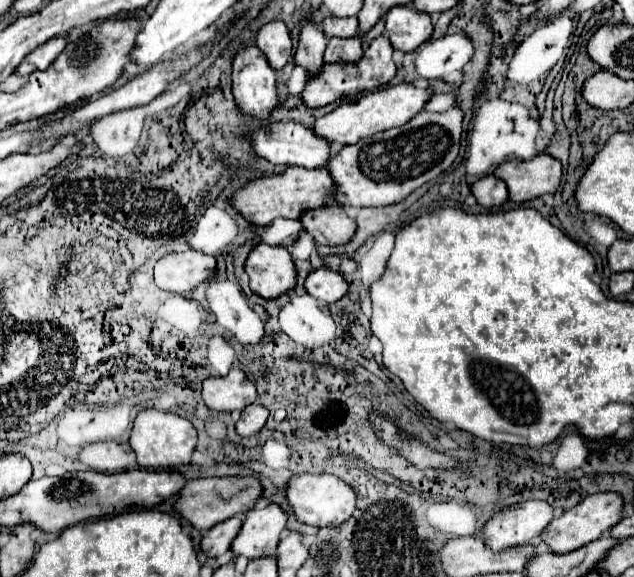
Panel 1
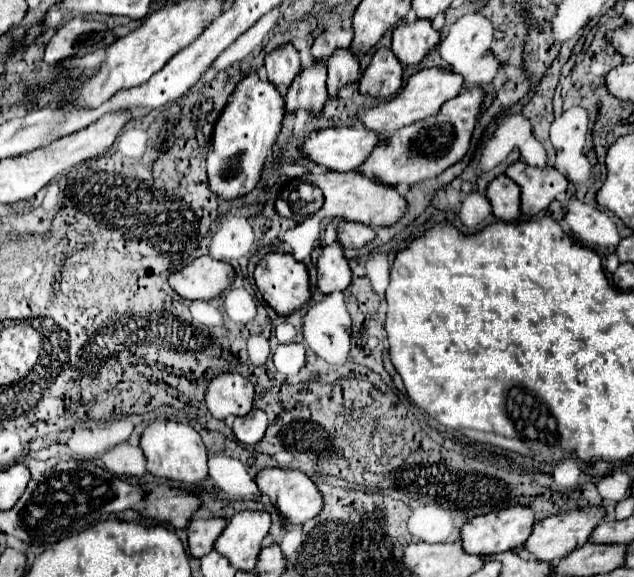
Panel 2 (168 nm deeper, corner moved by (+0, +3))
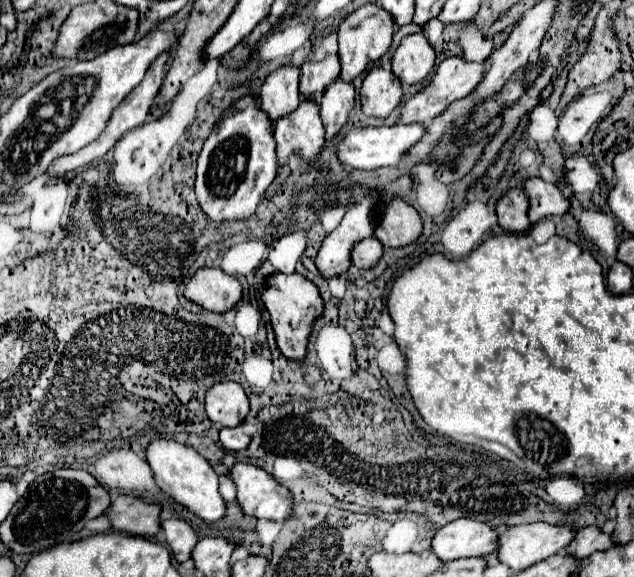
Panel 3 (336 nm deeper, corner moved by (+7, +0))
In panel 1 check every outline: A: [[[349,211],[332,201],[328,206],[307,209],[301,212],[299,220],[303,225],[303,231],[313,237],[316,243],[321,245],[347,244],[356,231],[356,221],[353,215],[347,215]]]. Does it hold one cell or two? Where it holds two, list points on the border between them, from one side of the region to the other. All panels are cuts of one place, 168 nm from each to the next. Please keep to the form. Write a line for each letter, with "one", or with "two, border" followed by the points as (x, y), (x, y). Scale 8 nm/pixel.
A: one

